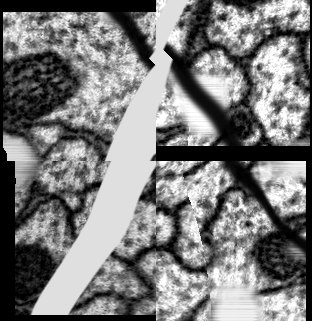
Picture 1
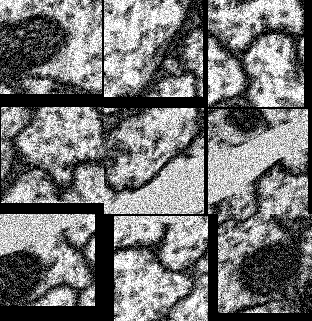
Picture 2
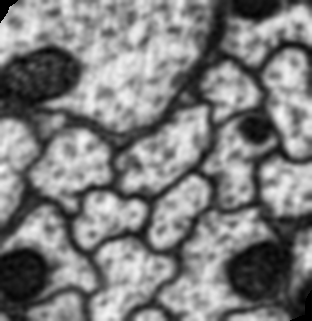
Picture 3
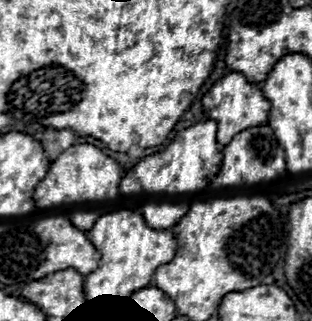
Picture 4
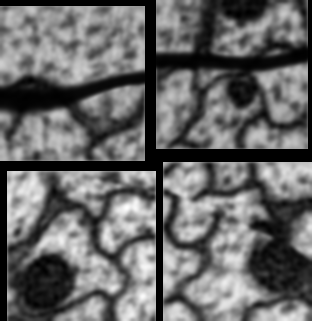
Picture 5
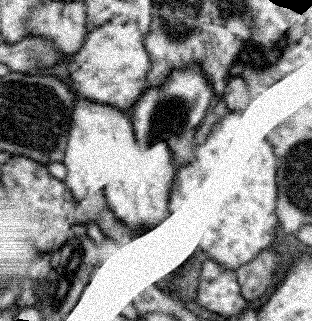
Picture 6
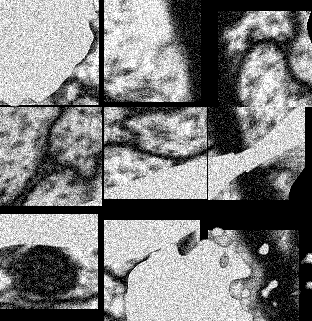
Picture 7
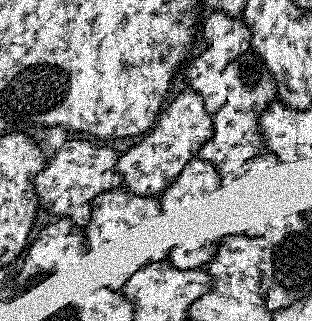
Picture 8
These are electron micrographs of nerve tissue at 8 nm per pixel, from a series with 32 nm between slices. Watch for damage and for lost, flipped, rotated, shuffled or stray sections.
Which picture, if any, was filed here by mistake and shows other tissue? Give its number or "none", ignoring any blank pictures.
6

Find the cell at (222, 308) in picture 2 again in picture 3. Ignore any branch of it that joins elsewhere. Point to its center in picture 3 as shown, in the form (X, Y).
(234, 261)

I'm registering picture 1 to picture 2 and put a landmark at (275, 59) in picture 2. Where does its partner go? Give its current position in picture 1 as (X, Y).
(279, 62)

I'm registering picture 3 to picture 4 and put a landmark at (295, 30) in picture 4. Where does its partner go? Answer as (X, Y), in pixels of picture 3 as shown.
(293, 23)

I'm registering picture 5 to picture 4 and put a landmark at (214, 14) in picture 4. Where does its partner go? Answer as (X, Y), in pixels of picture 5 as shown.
(194, 2)

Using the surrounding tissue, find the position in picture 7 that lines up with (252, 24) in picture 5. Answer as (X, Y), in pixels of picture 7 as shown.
(229, 29)

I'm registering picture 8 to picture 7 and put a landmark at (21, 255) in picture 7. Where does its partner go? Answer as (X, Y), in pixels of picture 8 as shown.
(18, 286)

